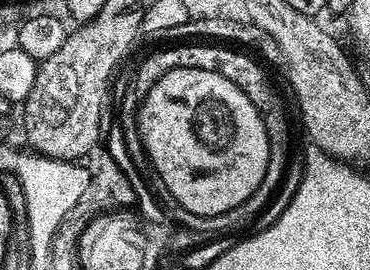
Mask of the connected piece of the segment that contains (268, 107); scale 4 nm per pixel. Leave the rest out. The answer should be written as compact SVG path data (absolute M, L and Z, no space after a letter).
M201 41L201 51L189 51L189 63L201 63L199 69L217 71L223 77L227 77L227 81L231 81L231 85L239 85L239 89L247 95L249 100L259 105L259 110L265 120L265 128L269 138L267 173L263 177L259 189L255 189L255 193L251 193L253 211L259 215L268 205L269 198L272 197L273 190L276 189L277 182L280 181L281 174L285 171L285 158L289 155L289 123L285 120L285 111L281 108L280 101L273 96L273 91L269 88L269 79L265 76L264 69L251 56L244 55L241 51L232 51L234 48L229 45L223 45L219 51L209 51L212 44L209 41Z

